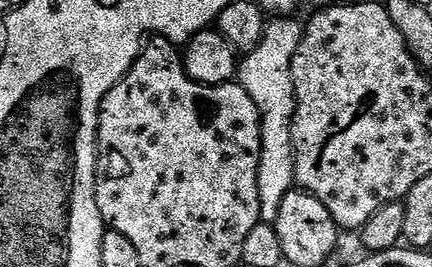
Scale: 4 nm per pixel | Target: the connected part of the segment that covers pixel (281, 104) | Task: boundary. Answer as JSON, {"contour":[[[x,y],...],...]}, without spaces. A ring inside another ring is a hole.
{"contour":[[[278,20],[275,22],[275,24],[274,21],[267,23],[264,34],[260,38],[260,42],[257,44],[257,46],[254,47],[251,52],[245,53],[245,55],[241,57],[238,71],[236,73],[237,83],[241,84],[244,90],[248,90],[248,94],[252,98],[252,102],[256,102],[258,113],[262,116],[262,149],[260,150],[260,170],[258,171],[258,185],[260,186],[260,214],[262,215],[261,223],[263,224],[274,223],[274,219],[278,217],[280,212],[280,202],[284,200],[286,195],[291,192],[296,184],[294,179],[294,143],[292,142],[292,122],[294,121],[294,83],[292,82],[292,58],[296,54],[298,43],[302,41],[302,29],[303,25],[301,23],[293,24],[293,22],[290,20]]]}

